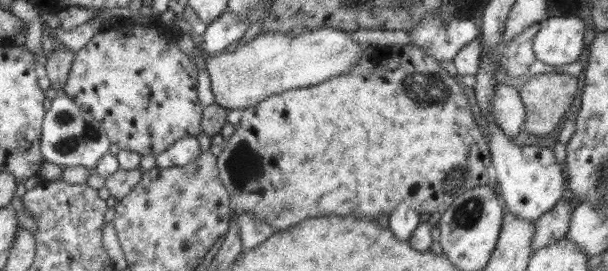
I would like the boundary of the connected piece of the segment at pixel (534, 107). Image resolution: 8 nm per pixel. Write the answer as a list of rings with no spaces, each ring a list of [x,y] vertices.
[[[544,72],[544,74],[532,75],[532,78],[518,90],[527,114],[523,126],[524,138],[534,141],[534,138],[550,134],[562,120],[562,116],[572,108],[573,104],[576,104],[576,96],[580,96],[580,88],[580,80],[567,73]]]

